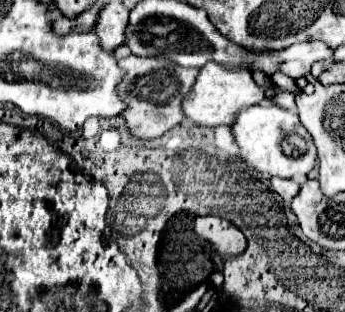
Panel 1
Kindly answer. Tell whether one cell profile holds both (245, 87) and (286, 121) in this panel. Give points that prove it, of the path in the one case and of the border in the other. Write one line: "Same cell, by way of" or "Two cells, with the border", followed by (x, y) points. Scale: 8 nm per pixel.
Two cells, with the border (232, 125), (236, 122), (236, 117), (239, 115), (239, 112), (243, 108), (248, 108), (249, 106), (260, 104), (265, 100)

